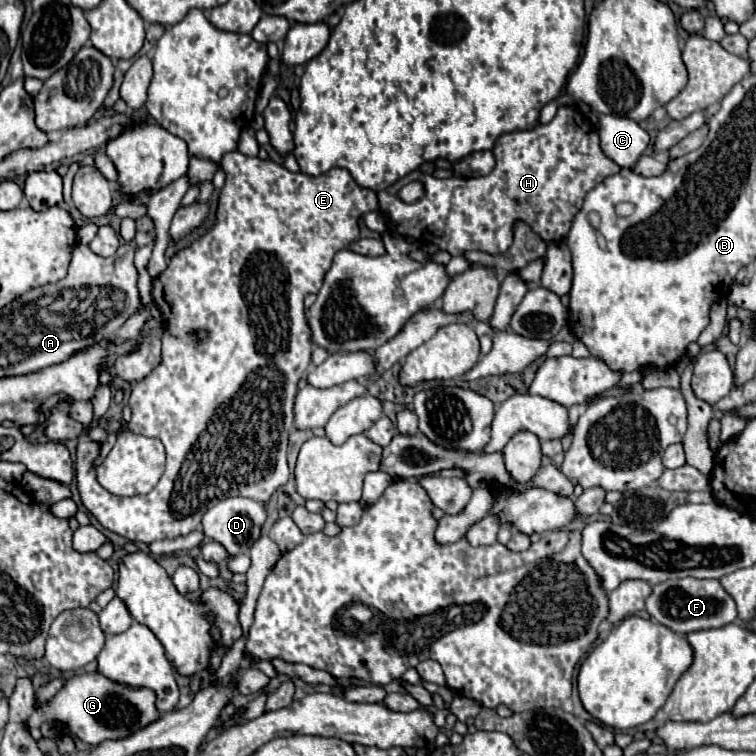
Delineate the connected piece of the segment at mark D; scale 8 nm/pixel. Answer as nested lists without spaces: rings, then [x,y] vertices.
[[[224,498],[220,500],[216,506],[212,506],[204,518],[202,518],[202,530],[204,536],[220,542],[230,556],[248,552],[250,546],[260,538],[262,534],[262,526],[266,522],[266,508],[262,502],[256,502],[252,498]]]

